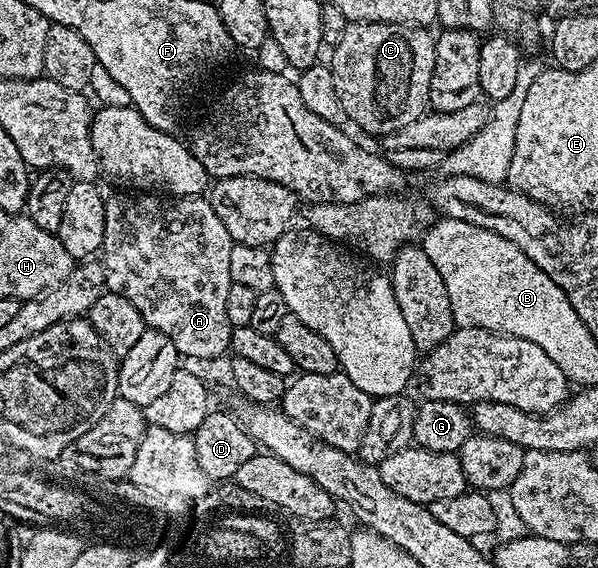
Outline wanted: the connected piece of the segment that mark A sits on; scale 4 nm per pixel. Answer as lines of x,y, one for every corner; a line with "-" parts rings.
121,190
118,196
112,197
110,195
106,199
103,242
99,253
101,265
105,267
105,288
123,298
127,298
127,302
131,302
131,306
135,306
135,310
139,310
145,325
154,332
167,334
167,338
171,338
175,350
182,357
190,356
193,360
213,360
216,356
221,356
224,352
228,353
230,351
229,343
231,342
234,326
227,318
227,290
234,283
231,278
231,250
233,245
231,234
227,234
227,226
223,226
219,214
215,214
215,210
210,206
208,199
199,196
130,194
125,190

